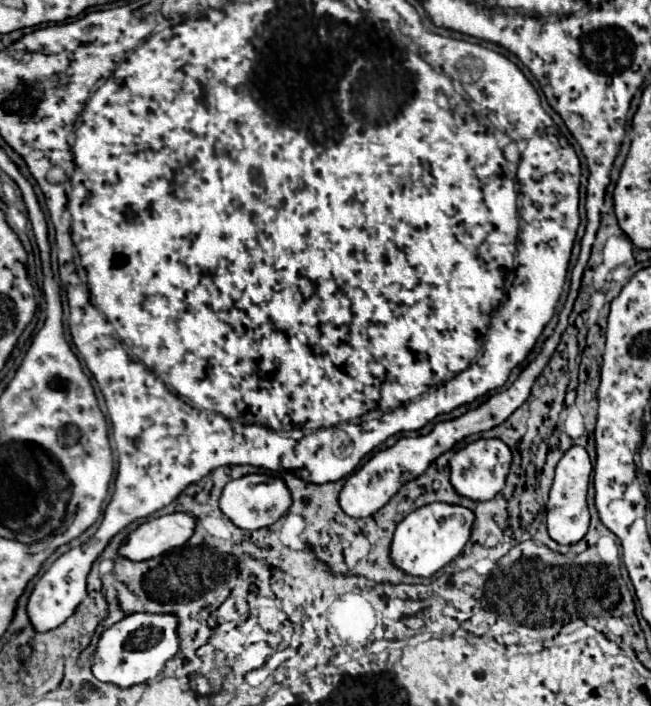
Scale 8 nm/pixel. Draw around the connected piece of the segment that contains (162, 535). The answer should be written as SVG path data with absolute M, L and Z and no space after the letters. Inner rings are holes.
M175 512L141 524L121 546L121 556L129 560L149 560L171 548L183 546L195 530L197 520L191 514Z

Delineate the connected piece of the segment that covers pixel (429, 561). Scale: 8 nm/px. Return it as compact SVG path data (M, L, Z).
M433 502L419 508L417 512L411 512L409 516L405 516L405 520L401 520L401 524L395 530L391 548L393 564L397 564L403 572L413 576L433 576L459 556L459 552L471 536L473 522L473 510L457 504Z

